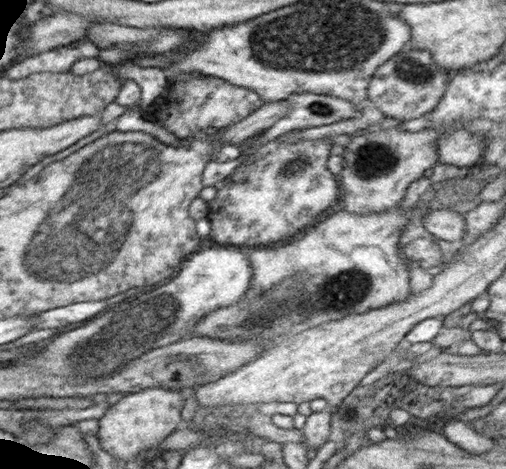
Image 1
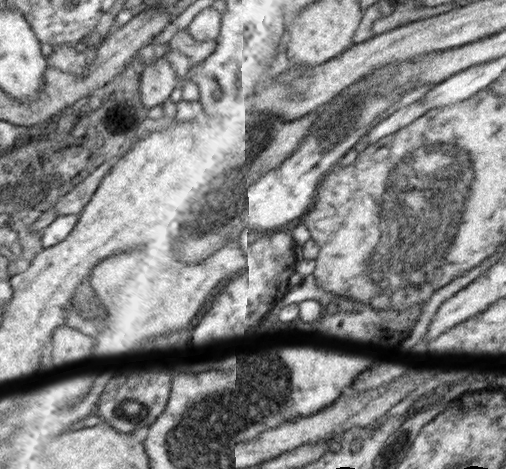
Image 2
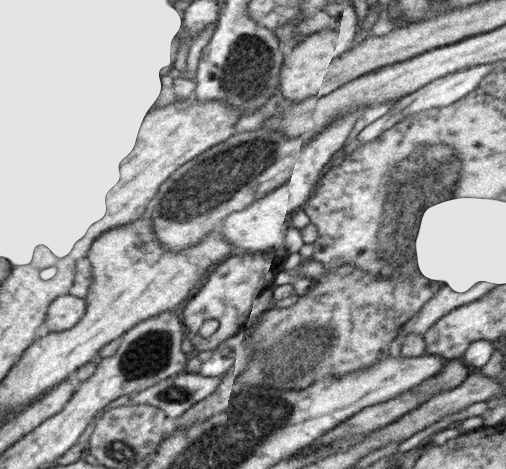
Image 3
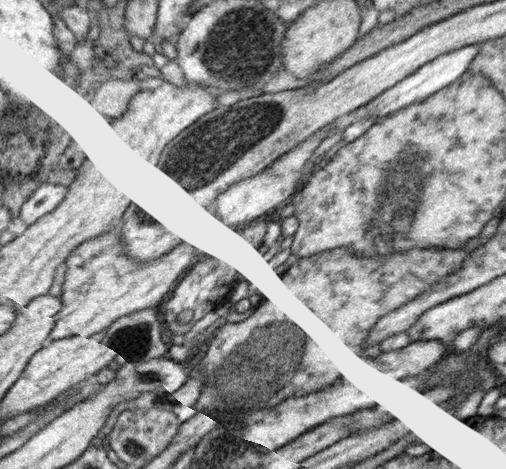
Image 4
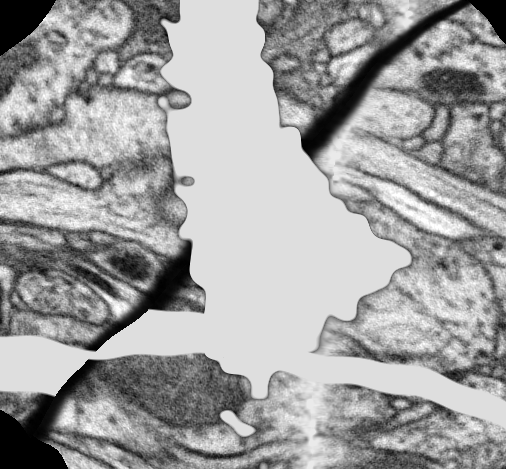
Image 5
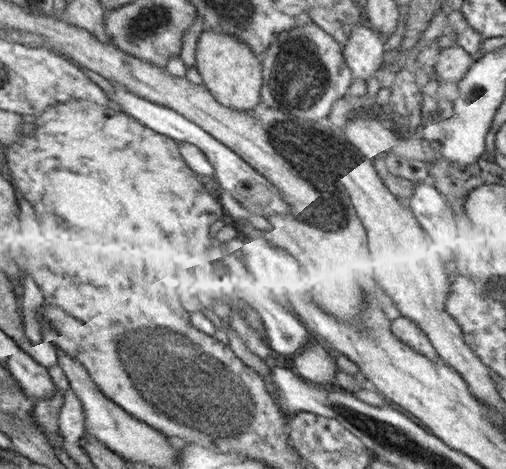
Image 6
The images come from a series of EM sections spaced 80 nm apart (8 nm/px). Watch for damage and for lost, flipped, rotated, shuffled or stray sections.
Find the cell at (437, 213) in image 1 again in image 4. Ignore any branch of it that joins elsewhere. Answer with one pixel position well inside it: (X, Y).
(46, 306)

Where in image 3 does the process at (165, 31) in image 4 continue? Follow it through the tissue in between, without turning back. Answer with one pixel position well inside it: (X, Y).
(205, 11)

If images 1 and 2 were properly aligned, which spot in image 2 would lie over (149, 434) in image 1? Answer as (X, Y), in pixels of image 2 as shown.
(316, 7)

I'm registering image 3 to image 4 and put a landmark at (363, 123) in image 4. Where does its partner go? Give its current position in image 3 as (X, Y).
(369, 134)

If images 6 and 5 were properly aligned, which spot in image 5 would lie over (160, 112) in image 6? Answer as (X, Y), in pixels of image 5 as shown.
(399, 194)

